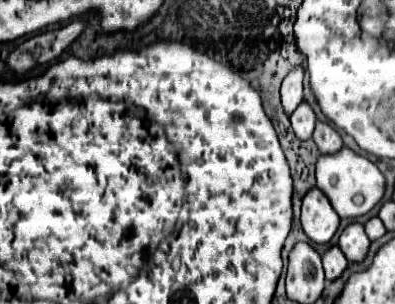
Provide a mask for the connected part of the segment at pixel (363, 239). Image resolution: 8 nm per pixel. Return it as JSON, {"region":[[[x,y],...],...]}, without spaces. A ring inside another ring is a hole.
{"region":[[[349,224],[339,238],[339,248],[349,262],[363,262],[369,252],[369,244],[371,242],[361,224]]]}

